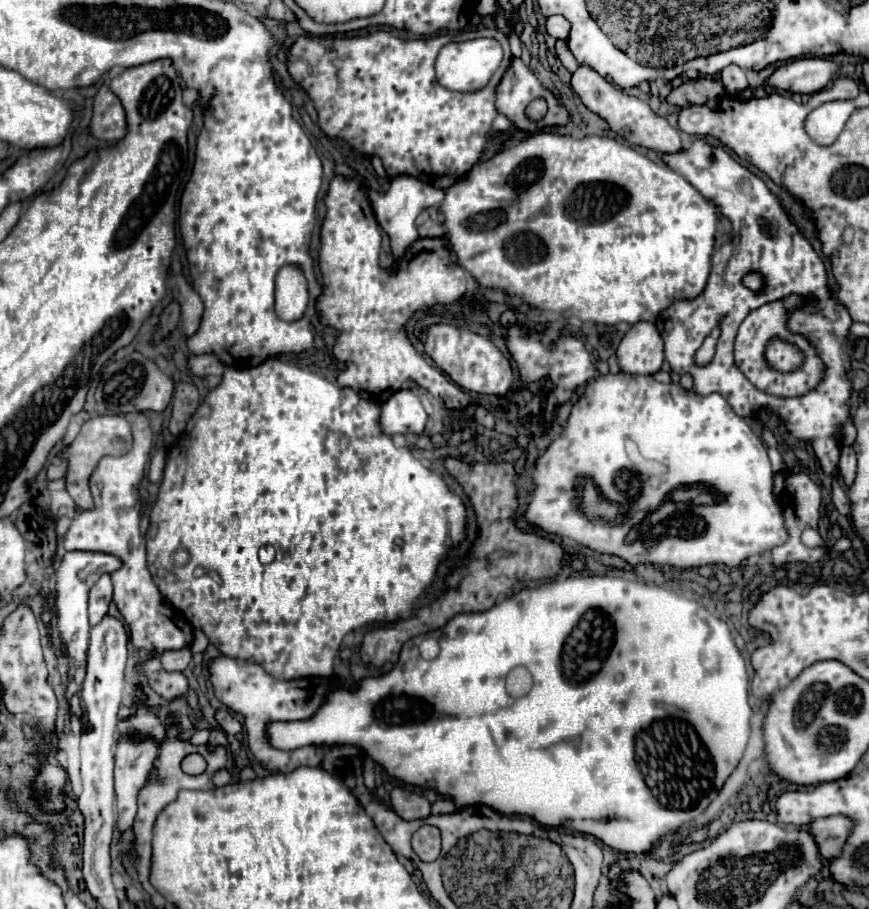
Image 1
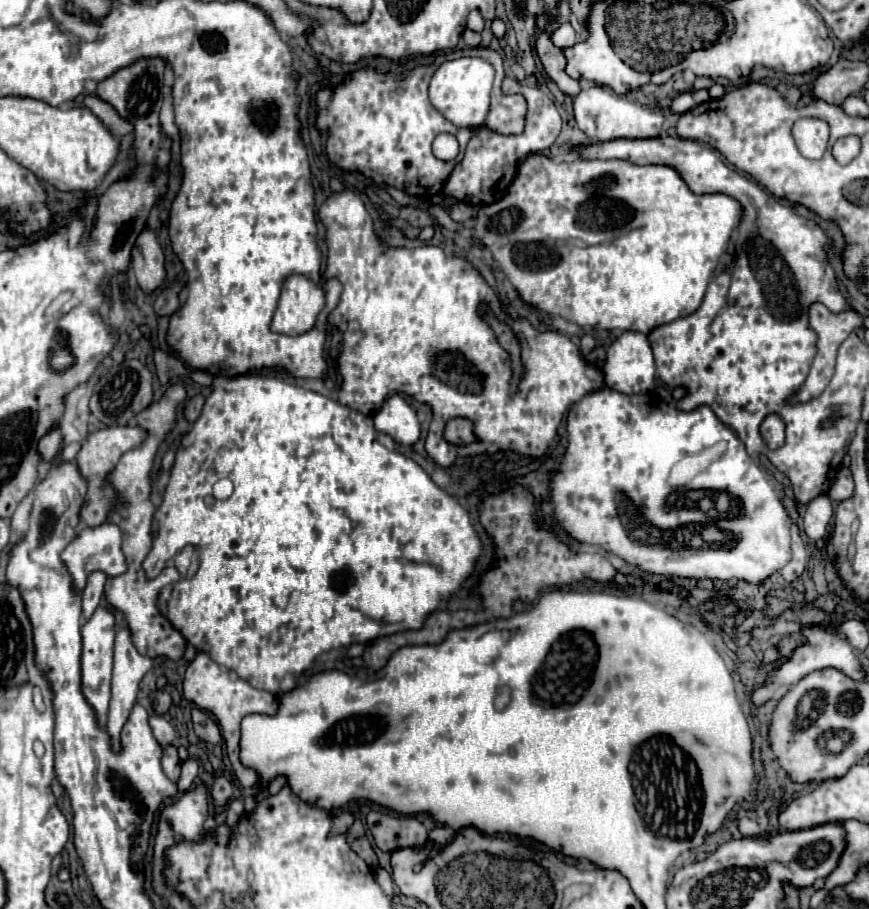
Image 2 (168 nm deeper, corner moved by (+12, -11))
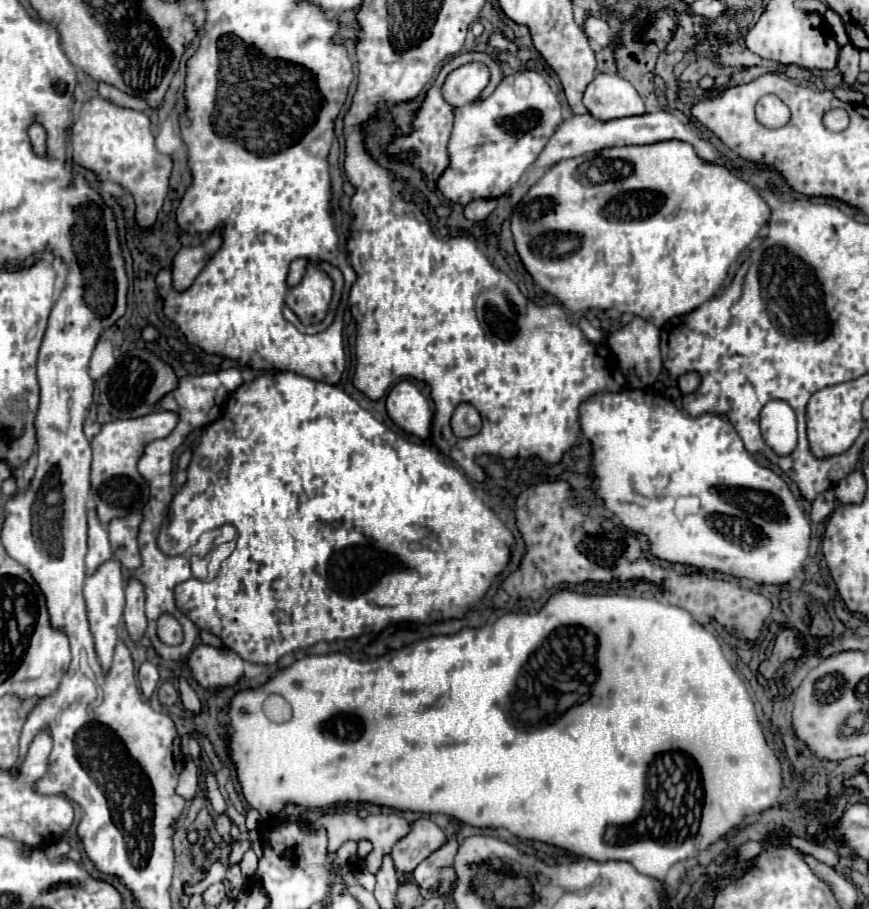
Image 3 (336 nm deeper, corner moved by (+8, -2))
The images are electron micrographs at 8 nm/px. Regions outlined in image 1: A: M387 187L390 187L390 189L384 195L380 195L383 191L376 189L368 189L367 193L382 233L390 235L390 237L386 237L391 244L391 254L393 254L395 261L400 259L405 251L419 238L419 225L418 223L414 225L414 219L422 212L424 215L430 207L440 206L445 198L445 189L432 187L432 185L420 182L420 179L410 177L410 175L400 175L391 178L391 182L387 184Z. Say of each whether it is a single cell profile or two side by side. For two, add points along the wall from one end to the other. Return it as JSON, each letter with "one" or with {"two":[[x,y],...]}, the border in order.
{"A":"one"}

